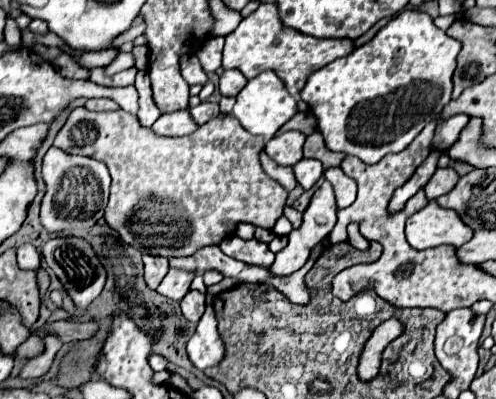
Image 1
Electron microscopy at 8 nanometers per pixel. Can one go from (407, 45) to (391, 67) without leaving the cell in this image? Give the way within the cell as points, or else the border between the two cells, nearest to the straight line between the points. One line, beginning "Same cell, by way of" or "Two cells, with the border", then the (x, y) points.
Same cell, by way of (405, 59)

